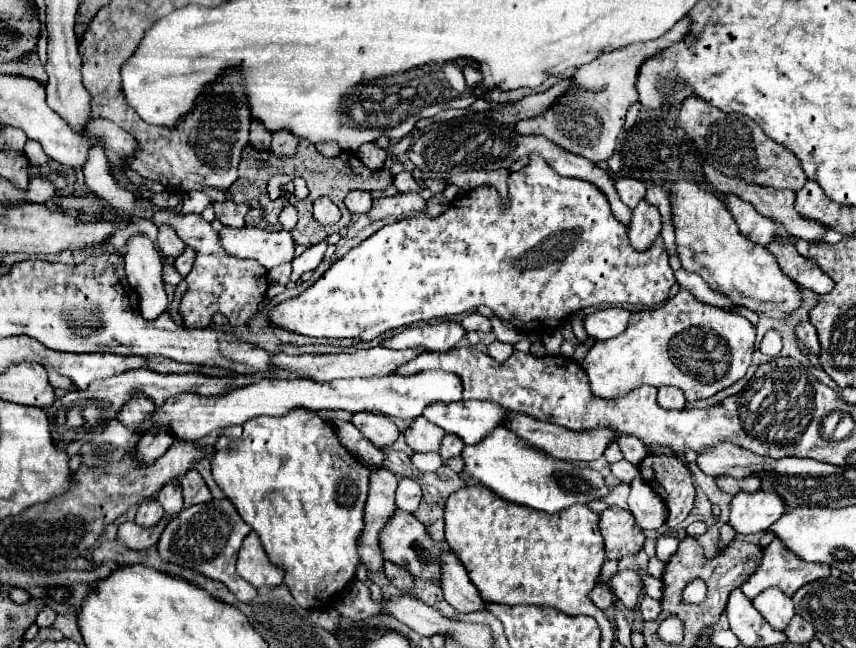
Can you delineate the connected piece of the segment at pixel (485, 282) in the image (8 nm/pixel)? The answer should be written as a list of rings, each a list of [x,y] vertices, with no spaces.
[[[530,157],[530,163],[526,167],[522,167],[520,171],[510,173],[508,179],[508,199],[502,199],[500,193],[496,191],[496,187],[492,185],[480,185],[468,193],[464,193],[460,199],[452,201],[450,207],[440,215],[440,217],[412,217],[412,219],[402,219],[398,223],[386,225],[382,227],[378,233],[374,233],[370,239],[366,239],[364,243],[360,243],[358,247],[354,247],[352,251],[348,251],[342,259],[338,259],[308,291],[304,291],[302,295],[288,299],[280,305],[276,305],[270,313],[270,323],[284,327],[288,331],[300,333],[300,335],[308,335],[308,337],[334,337],[334,339],[342,339],[342,337],[358,337],[364,341],[370,341],[378,335],[382,335],[388,329],[396,329],[396,327],[406,327],[418,321],[430,321],[430,319],[444,319],[444,317],[452,317],[458,313],[466,313],[472,311],[478,305],[486,305],[494,311],[494,315],[502,321],[512,323],[516,329],[520,329],[522,333],[542,333],[538,329],[556,329],[560,327],[560,323],[584,309],[584,307],[594,307],[594,305],[602,305],[602,303],[634,303],[634,305],[660,305],[662,301],[668,299],[668,291],[670,287],[676,283],[674,279],[674,271],[668,263],[670,255],[666,251],[664,239],[662,235],[658,235],[654,239],[654,243],[644,249],[638,251],[632,247],[630,239],[628,239],[628,227],[622,225],[610,205],[608,199],[604,197],[604,193],[600,189],[596,189],[596,185],[592,185],[590,181],[584,179],[574,179],[574,177],[562,177],[558,175],[542,157]]]

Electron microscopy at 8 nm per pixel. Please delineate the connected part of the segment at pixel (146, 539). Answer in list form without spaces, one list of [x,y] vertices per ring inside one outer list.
[[[164,517],[156,527],[150,527],[150,529],[140,527],[134,521],[126,521],[118,527],[118,541],[132,551],[142,551],[142,549],[154,547],[158,543],[158,537],[160,537],[166,521],[168,521],[168,517]]]

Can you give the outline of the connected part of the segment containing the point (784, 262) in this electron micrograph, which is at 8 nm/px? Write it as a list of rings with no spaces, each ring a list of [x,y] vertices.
[[[772,241],[766,249],[778,259],[782,271],[790,279],[798,281],[800,287],[808,287],[818,295],[830,293],[834,289],[834,281],[826,273],[822,273],[822,269],[818,269],[818,265],[812,259],[802,257],[792,243]]]

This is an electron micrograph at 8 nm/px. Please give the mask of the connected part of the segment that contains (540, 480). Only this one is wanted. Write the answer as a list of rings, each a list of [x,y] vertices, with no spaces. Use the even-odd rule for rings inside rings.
[[[496,427],[476,445],[466,445],[462,451],[462,461],[464,471],[470,475],[470,479],[482,483],[504,501],[526,505],[546,513],[558,513],[574,503],[602,499],[608,493],[608,487],[600,473],[554,459],[548,453],[534,449],[504,427]]]

